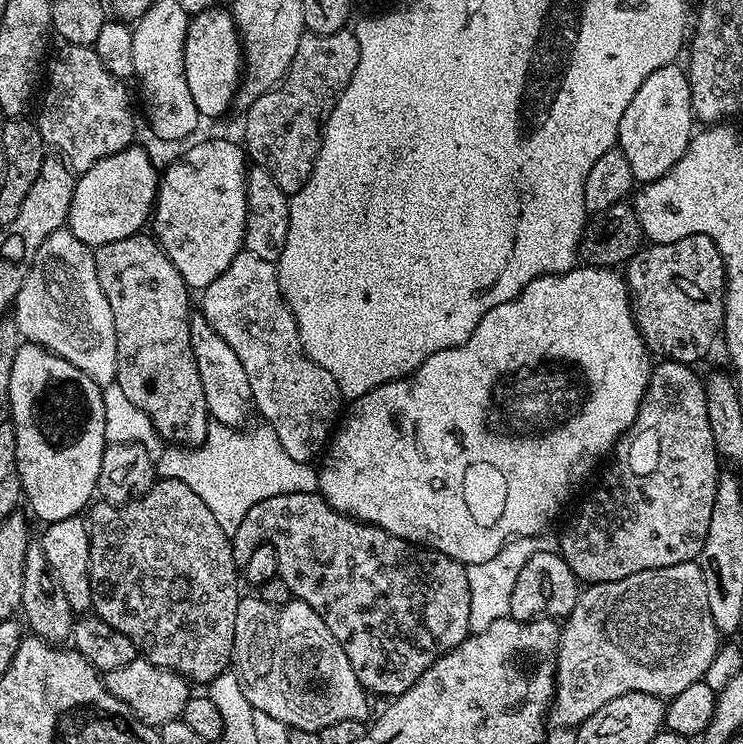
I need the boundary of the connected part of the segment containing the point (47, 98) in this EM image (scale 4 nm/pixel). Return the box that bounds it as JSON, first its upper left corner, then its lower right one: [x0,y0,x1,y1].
[34,43,136,174]

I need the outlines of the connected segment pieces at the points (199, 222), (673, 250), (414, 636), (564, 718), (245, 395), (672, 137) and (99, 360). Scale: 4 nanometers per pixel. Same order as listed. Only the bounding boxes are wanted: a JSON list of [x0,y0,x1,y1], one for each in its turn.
[[150,140,246,290],[626,232,726,366],[230,491,470,697],[550,562,722,726],[190,314,252,425],[618,62,694,185],[14,227,116,386]]

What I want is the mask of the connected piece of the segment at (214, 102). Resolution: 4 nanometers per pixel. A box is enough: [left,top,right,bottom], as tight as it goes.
[184,6,242,118]

